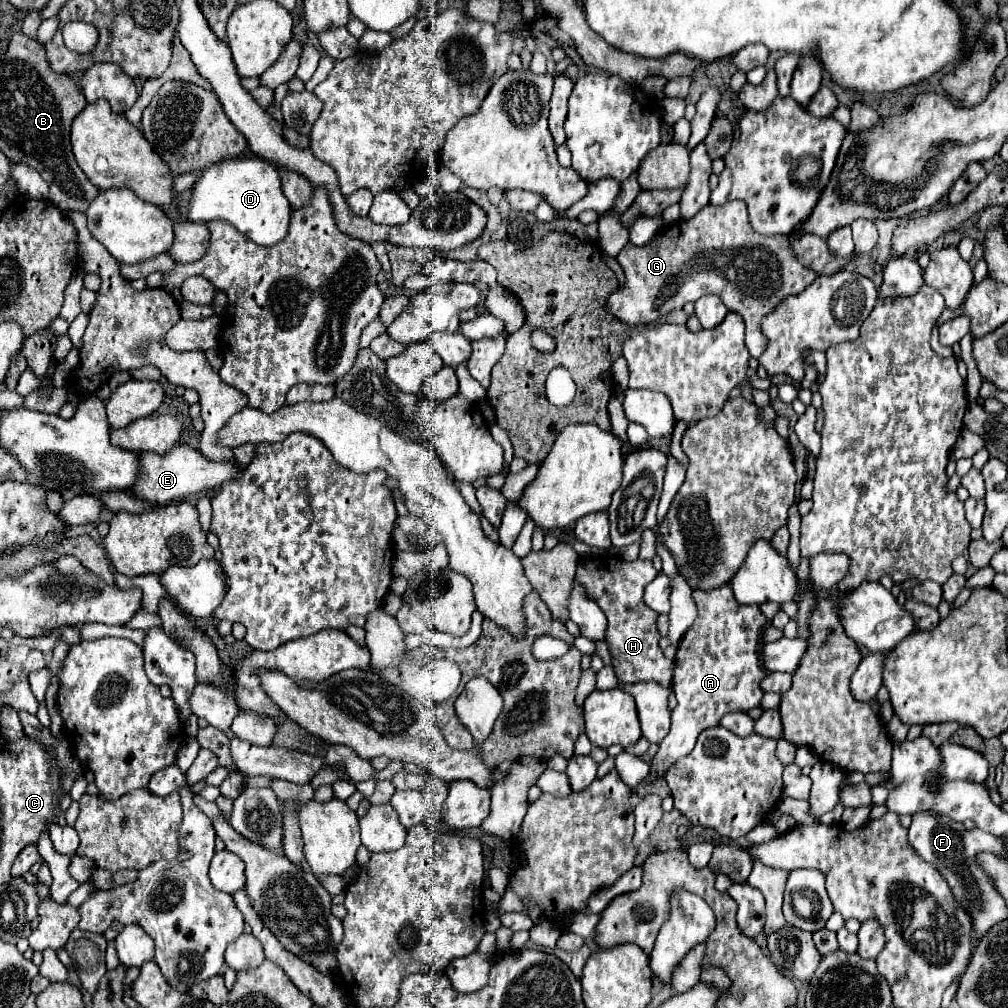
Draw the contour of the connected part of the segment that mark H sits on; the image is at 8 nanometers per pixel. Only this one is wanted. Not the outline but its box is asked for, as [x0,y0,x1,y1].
[575,559,673,685]

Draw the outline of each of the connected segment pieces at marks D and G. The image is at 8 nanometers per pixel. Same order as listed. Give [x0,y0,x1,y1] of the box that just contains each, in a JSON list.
[[189,157,291,245],[607,201,817,359]]

